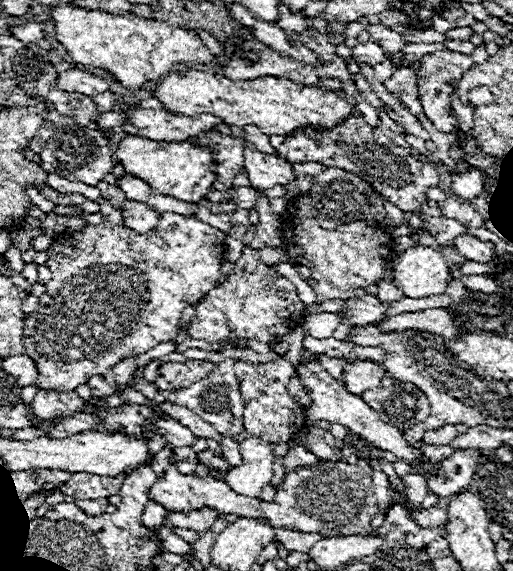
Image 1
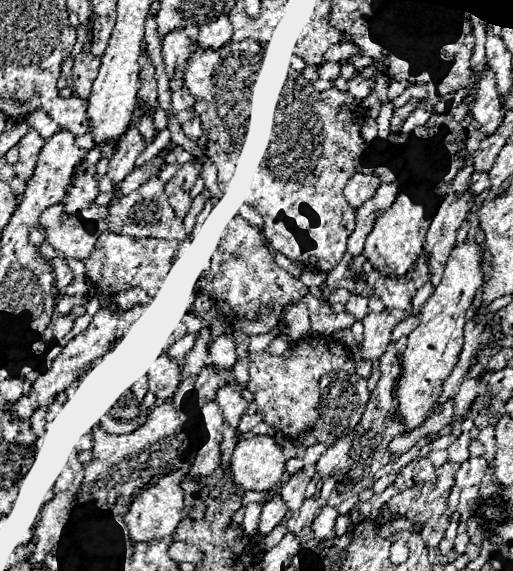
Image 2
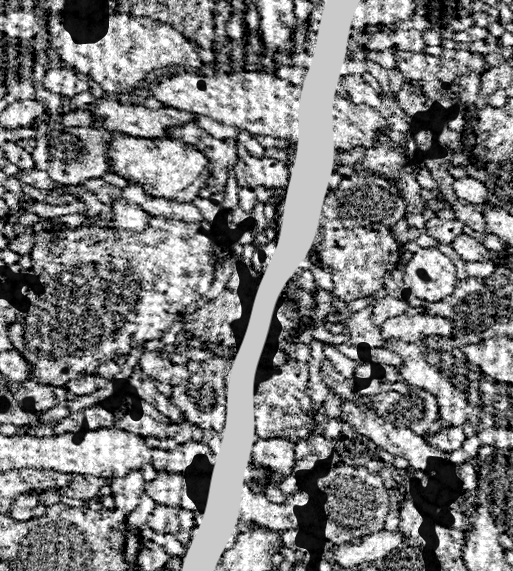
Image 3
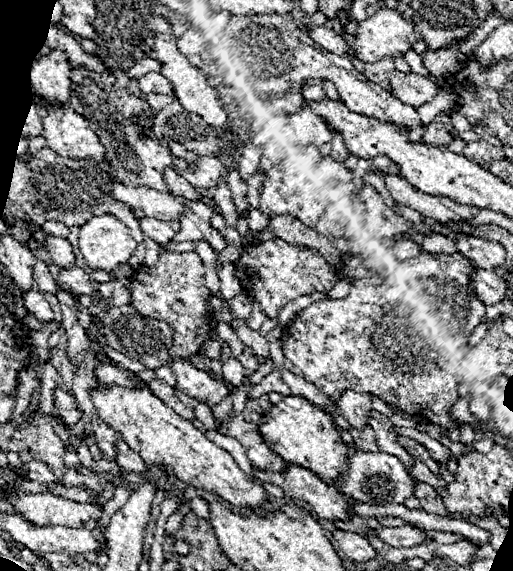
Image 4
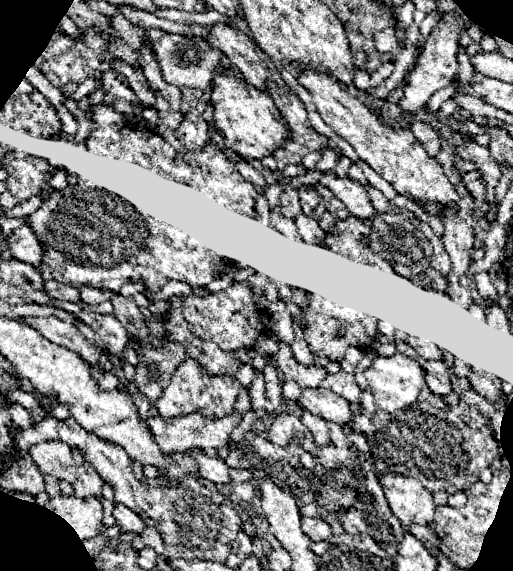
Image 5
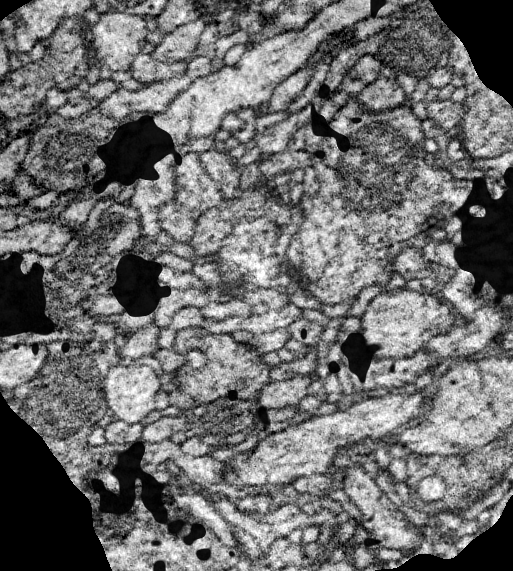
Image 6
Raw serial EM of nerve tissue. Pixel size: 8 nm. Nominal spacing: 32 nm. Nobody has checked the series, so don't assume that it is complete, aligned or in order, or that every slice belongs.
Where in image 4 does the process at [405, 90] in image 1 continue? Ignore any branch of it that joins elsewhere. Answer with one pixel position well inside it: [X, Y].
[68, 409]

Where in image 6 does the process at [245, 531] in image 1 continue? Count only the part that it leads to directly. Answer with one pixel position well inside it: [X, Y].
[117, 37]

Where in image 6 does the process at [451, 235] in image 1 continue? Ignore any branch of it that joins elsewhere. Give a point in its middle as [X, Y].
[163, 428]

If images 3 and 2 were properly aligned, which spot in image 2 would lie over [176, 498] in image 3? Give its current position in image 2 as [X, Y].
[47, 161]

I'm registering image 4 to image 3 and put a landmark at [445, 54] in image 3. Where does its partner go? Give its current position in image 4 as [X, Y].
[16, 447]

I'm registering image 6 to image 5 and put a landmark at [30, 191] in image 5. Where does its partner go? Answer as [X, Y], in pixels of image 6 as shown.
[434, 115]

